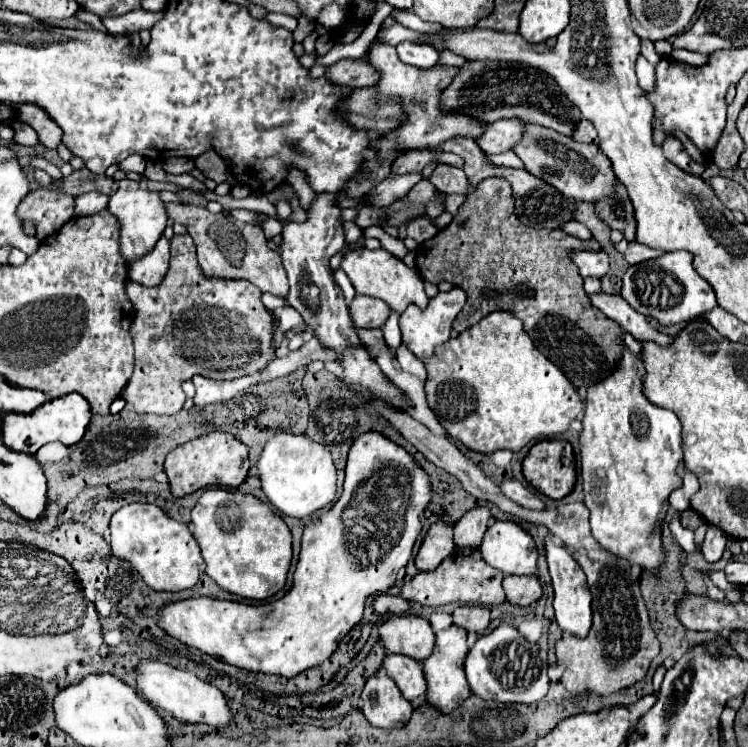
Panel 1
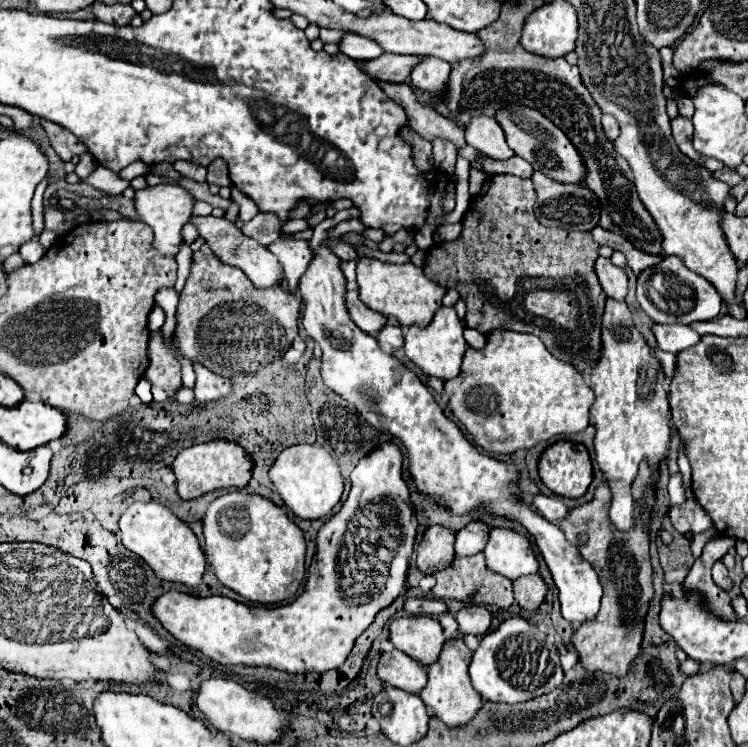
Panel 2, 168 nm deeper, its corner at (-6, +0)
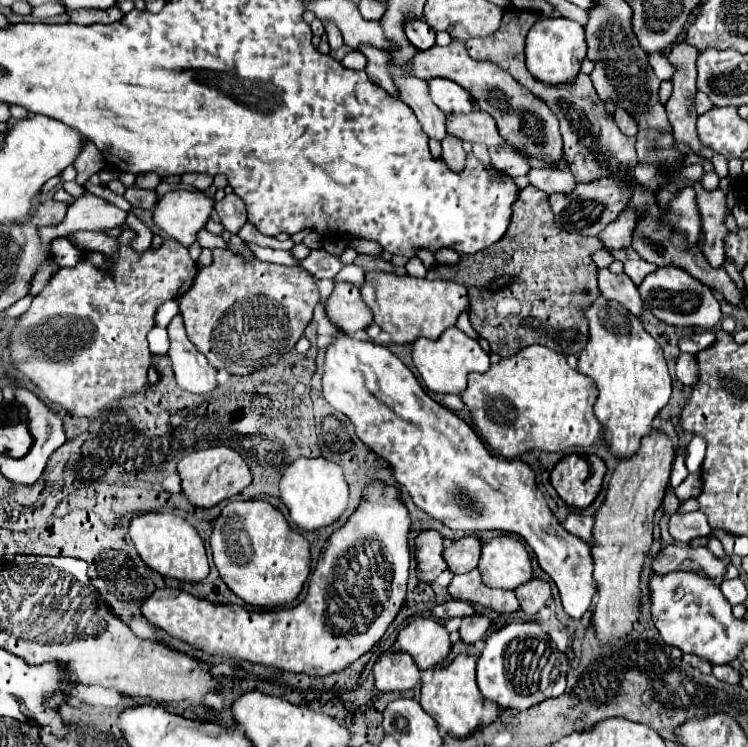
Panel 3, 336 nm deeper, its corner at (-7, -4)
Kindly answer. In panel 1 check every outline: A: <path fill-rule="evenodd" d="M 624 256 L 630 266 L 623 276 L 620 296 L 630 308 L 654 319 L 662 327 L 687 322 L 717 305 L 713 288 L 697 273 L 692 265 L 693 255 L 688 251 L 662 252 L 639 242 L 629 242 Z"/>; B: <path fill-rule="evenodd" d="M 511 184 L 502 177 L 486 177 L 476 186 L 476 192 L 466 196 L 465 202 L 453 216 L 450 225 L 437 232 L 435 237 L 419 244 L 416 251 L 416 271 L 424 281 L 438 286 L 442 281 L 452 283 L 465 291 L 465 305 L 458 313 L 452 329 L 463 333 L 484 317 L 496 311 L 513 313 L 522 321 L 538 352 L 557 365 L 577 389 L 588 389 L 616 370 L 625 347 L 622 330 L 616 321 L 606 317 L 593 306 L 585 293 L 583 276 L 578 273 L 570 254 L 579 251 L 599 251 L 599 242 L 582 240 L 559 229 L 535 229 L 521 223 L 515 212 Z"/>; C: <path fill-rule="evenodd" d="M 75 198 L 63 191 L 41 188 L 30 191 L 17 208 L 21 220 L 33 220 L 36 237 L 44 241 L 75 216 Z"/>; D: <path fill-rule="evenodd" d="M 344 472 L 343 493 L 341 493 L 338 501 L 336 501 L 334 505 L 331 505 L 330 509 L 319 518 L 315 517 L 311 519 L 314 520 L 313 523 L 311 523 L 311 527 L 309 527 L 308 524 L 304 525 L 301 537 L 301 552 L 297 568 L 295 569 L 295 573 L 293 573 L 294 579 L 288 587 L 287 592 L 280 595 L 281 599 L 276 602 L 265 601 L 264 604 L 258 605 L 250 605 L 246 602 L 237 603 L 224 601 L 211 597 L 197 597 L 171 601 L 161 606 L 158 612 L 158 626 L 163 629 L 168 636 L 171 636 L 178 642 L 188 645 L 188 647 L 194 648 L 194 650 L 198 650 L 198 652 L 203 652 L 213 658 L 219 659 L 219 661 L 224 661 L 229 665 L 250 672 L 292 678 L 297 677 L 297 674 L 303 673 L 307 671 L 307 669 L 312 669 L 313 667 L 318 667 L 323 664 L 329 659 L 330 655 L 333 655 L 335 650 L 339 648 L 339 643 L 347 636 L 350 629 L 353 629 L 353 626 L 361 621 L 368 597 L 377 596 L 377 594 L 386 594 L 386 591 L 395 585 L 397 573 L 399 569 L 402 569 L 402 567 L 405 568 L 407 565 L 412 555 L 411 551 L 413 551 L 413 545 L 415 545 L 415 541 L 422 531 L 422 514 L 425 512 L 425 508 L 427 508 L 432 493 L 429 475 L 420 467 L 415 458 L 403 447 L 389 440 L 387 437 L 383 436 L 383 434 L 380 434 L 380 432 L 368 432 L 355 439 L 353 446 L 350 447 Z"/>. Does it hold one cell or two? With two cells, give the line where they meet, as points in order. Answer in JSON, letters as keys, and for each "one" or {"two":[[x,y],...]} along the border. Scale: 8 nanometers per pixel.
{"A":{"two":[[662,253],[654,258],[630,266]]},"B":"one","C":"one","D":"one"}

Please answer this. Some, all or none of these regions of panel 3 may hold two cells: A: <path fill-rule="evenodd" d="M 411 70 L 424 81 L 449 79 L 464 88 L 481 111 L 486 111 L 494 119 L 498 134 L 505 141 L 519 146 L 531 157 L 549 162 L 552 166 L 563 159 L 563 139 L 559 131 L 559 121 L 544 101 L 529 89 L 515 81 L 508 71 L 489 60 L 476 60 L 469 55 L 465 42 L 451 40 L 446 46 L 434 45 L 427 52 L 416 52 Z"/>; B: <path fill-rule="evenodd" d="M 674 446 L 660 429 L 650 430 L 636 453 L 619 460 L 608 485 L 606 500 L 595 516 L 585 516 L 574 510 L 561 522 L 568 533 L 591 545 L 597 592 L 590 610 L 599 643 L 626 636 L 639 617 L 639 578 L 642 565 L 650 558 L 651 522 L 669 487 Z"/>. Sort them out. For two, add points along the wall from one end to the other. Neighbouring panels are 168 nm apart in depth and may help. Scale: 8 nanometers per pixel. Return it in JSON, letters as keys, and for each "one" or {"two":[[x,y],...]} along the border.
{"A":"one","B":{"two":[[595,516],[592,525],[594,541],[591,546]]}}

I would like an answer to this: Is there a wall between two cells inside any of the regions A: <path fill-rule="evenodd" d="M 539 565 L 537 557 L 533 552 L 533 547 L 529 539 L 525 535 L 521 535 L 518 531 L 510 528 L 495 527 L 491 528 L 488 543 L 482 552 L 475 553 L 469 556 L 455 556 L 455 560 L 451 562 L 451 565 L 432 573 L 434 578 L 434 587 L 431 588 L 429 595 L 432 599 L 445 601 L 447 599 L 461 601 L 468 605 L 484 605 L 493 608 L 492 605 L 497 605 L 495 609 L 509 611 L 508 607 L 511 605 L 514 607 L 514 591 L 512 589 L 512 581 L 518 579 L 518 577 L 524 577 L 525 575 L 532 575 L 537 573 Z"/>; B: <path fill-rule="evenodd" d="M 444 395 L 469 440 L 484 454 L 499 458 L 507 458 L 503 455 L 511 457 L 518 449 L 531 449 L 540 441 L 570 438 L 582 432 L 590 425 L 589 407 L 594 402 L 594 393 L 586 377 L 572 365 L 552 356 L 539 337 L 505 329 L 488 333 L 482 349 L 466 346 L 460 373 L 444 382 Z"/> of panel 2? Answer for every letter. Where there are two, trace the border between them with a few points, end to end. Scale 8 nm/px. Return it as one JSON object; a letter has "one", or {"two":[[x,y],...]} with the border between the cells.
{"A":{"two":[[482,551],[486,564],[492,570],[506,576],[511,582]]},"B":"one"}

